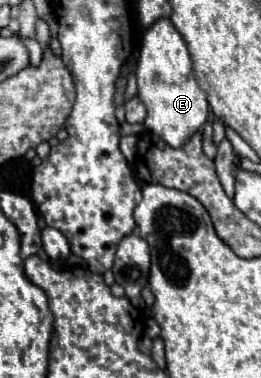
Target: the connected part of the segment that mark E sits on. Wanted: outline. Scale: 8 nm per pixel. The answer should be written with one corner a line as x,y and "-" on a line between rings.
170,19
156,21
142,39
138,69
138,97
148,109
148,117
144,121
146,129
158,135
166,145
178,149
182,147
208,119
208,99
206,93
198,87
196,77
192,73
192,61
188,47

